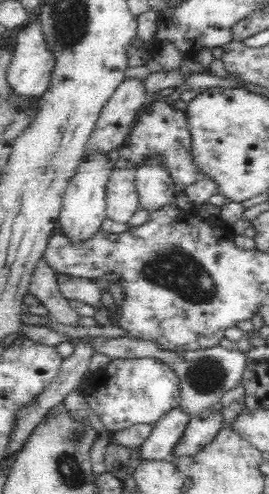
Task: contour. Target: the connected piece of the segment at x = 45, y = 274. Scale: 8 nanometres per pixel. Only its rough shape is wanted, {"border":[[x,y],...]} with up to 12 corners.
{"border":[[43,258],[28,291],[56,322],[72,328],[82,316],[62,296],[56,275]]}

